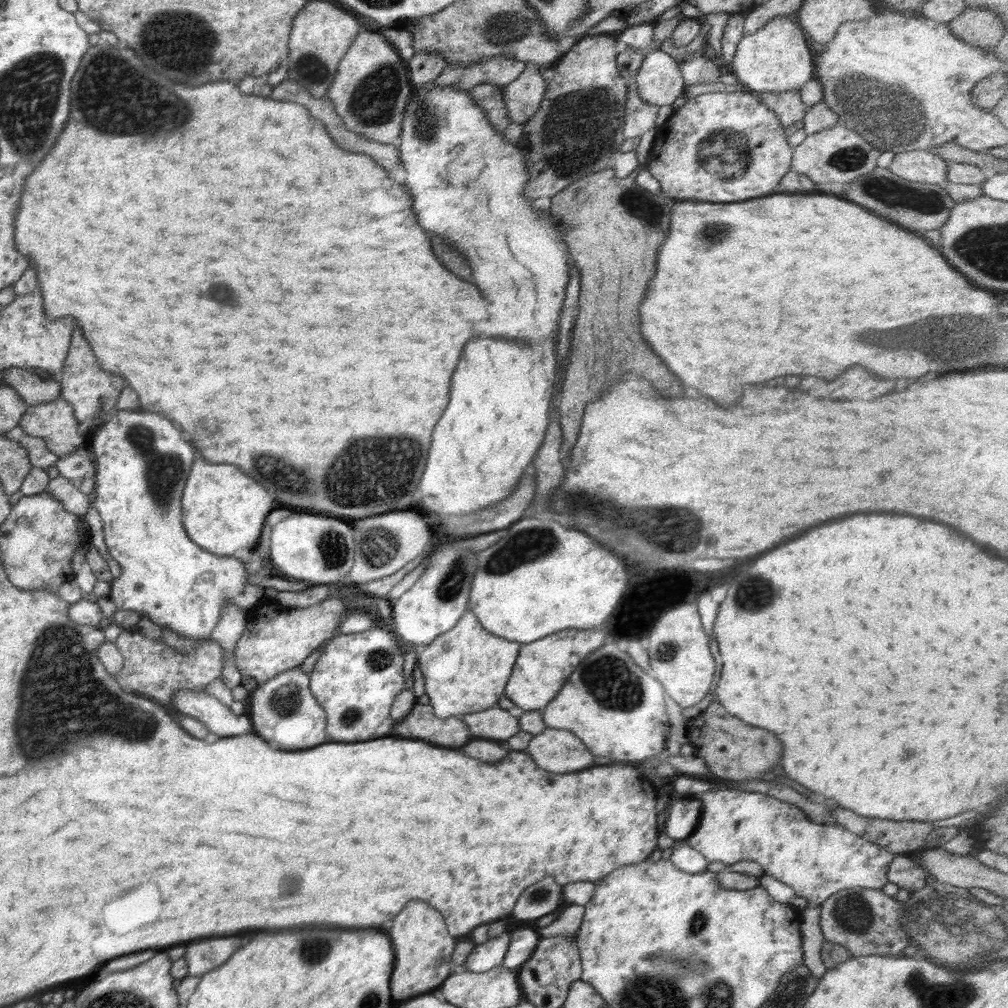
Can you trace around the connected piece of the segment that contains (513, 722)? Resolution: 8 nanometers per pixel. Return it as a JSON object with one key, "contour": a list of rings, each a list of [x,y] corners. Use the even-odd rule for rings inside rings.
{"contour":[[[498,704],[480,712],[461,717],[468,730],[478,739],[490,739],[506,743],[520,731],[518,713],[502,709]]]}

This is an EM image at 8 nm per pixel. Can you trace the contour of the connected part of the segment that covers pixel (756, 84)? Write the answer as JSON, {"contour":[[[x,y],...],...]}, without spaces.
{"contour":[[[778,16],[778,18],[774,18],[768,24],[760,27],[756,34],[745,36],[738,42],[728,71],[732,71],[732,74],[738,77],[738,81],[743,87],[752,90],[754,94],[760,94],[764,91],[777,93],[786,91],[800,92],[802,86],[812,78],[815,71],[807,42],[808,39],[803,28],[799,26],[795,16],[782,16],[782,18]]]}

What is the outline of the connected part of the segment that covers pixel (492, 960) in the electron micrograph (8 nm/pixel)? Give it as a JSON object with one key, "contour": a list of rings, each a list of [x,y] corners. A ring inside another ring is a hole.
{"contour":[[[507,929],[500,936],[489,939],[484,944],[476,945],[464,961],[461,971],[480,973],[500,966],[513,932]]]}

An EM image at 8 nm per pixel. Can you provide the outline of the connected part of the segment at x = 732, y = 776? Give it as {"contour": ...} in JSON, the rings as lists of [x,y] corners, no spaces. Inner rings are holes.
{"contour":[[[711,703],[706,710],[700,712],[696,717],[687,721],[687,728],[690,733],[689,742],[695,747],[698,757],[704,759],[706,768],[710,769],[712,776],[724,781],[740,782],[749,778],[762,779],[764,774],[773,770],[780,763],[782,744],[778,744],[776,736],[765,728],[758,728],[740,720],[737,716],[731,715],[723,706]]]}

